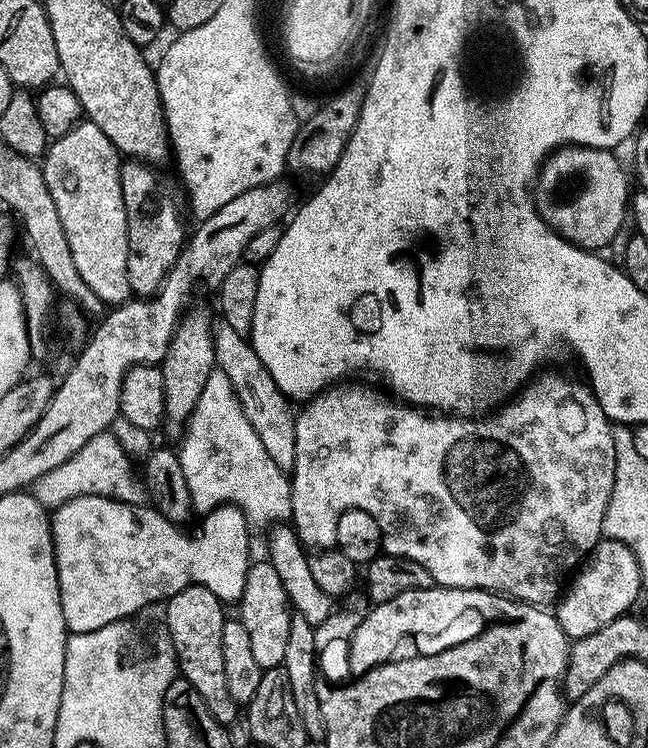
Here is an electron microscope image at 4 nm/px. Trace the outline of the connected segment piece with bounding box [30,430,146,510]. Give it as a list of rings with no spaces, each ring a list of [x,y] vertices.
[[[110,430],[90,438],[78,454],[66,458],[62,466],[54,466],[48,474],[42,474],[31,486],[31,493],[39,504],[49,510],[61,508],[70,498],[79,496],[109,496],[115,500],[125,500],[127,504],[139,504],[145,499],[146,489],[138,479],[133,461],[129,459],[119,444],[118,438]]]

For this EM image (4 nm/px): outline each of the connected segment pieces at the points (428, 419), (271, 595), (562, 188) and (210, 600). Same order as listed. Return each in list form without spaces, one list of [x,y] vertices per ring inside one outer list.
[[[547,372],[529,380],[511,400],[475,418],[429,414],[393,398],[387,391],[379,392],[378,389],[367,388],[364,384],[352,384],[356,382],[337,382],[332,387],[325,388],[301,407],[304,409],[296,412],[294,466],[290,473],[292,481],[290,523],[295,528],[298,538],[309,550],[335,548],[338,518],[342,518],[342,514],[346,514],[346,510],[351,508],[366,510],[366,514],[374,514],[378,526],[384,531],[380,543],[381,549],[389,556],[401,556],[418,562],[418,566],[426,566],[426,570],[430,570],[433,581],[439,587],[480,588],[484,592],[495,592],[513,600],[520,600],[524,604],[555,605],[566,577],[604,536],[602,518],[606,518],[606,506],[614,490],[616,459],[612,437],[614,424],[602,410],[598,398],[592,392],[592,385],[583,379],[580,381],[572,376],[563,376],[560,372]]]
[[[267,560],[251,563],[248,568],[243,594],[238,601],[238,618],[249,635],[253,657],[260,668],[281,667],[286,654],[286,641],[289,637],[289,618],[292,615],[281,578],[274,566]]]
[[[565,146],[557,148],[543,164],[534,185],[534,199],[538,214],[564,240],[589,250],[604,250],[611,245],[616,235],[622,232],[630,212],[630,176],[620,165],[615,151],[607,148],[582,148]]]
[[[201,584],[186,586],[186,590],[178,590],[166,602],[168,608],[164,612],[164,620],[168,623],[167,639],[172,641],[172,649],[176,651],[176,666],[179,675],[206,702],[206,710],[214,714],[214,718],[225,726],[232,726],[236,720],[238,705],[226,687],[226,666],[222,663],[222,626],[226,619],[225,605],[206,590]]]

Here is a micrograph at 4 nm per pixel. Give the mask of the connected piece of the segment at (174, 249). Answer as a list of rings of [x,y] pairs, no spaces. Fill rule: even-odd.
[[[131,158],[125,159],[120,165],[122,198],[128,223],[126,270],[132,291],[140,298],[155,296],[160,283],[168,277],[168,272],[186,244],[186,231],[184,220],[180,217],[180,200],[176,197],[176,188],[171,178],[163,176],[160,171],[159,167]]]

